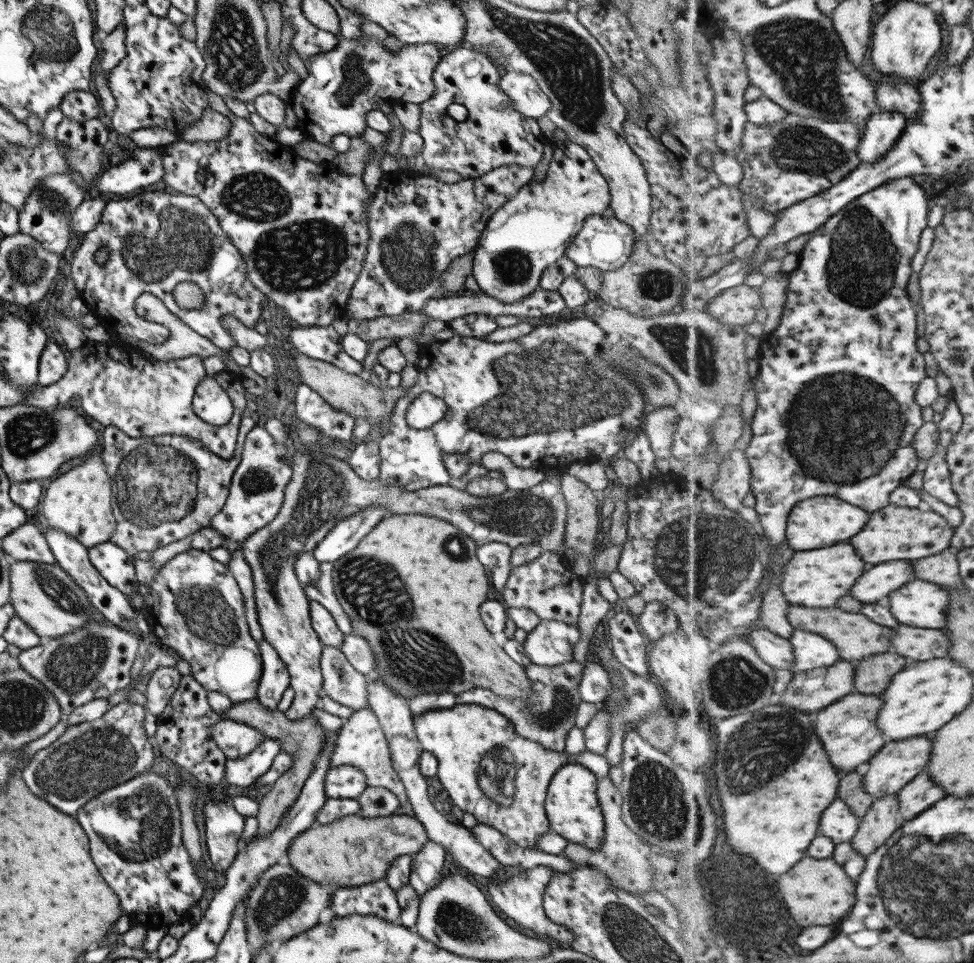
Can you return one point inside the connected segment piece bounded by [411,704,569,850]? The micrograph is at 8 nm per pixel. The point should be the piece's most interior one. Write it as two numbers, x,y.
485,768

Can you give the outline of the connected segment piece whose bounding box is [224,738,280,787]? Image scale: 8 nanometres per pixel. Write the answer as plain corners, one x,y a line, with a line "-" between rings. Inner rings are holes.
264,738
243,759
225,759
225,780
229,784
245,787
255,783
259,776
270,769
271,761
279,754
279,743
277,739

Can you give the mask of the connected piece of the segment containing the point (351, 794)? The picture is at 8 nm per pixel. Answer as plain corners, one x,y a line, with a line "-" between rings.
330,766
324,776
327,798
355,799
366,787
365,775
356,766

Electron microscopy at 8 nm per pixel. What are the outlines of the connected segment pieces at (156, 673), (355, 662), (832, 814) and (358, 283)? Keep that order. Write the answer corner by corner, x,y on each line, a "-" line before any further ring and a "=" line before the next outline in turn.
158,666
151,670
145,686
145,710
158,715
179,685
179,676
175,667
=
343,634
343,641
339,645
339,650
360,674
368,676
375,670
376,662
375,656
371,652
371,646
361,636
=
838,797
823,814
823,826
819,828
819,832
823,836
832,838
836,845
851,843
861,827
860,821
851,807
=
519,165
501,166
474,180
465,179
456,184
444,184
413,170
383,173
375,193
371,196
371,203
366,208
370,234
366,258
363,259
361,271
351,287
345,315
351,319
367,320
417,312
428,298
443,295
439,281
441,272
444,272
455,258
463,256
476,246
487,219
497,208
515,196
515,192
523,184
531,180
534,168

